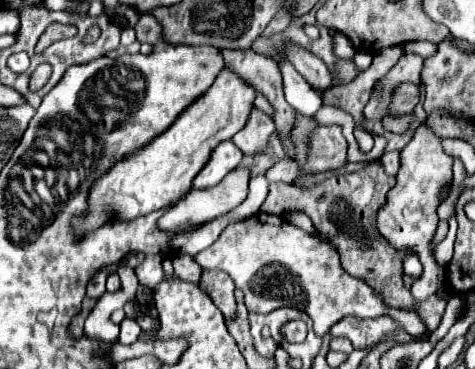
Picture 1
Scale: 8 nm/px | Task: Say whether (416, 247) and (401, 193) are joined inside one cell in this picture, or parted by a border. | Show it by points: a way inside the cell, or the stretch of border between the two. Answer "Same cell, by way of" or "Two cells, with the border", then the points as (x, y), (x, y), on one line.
Same cell, by way of (422, 245), (398, 217)

